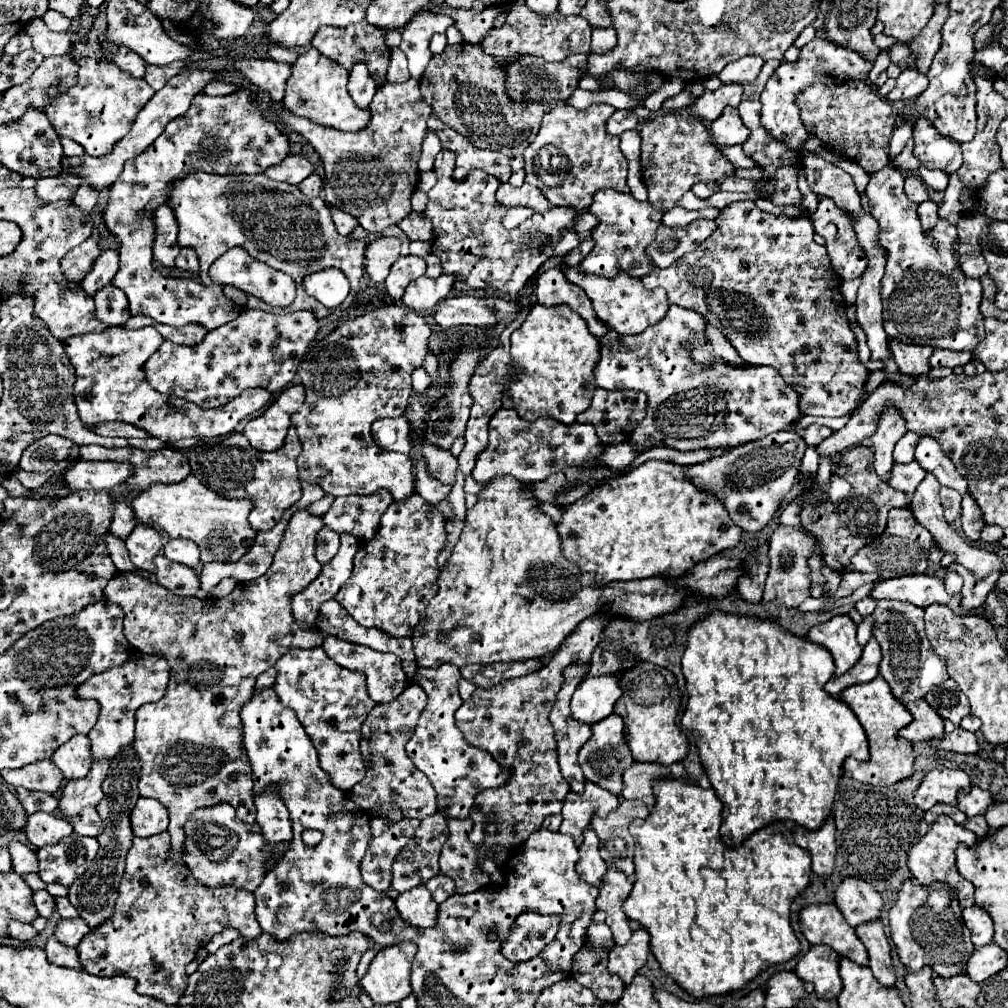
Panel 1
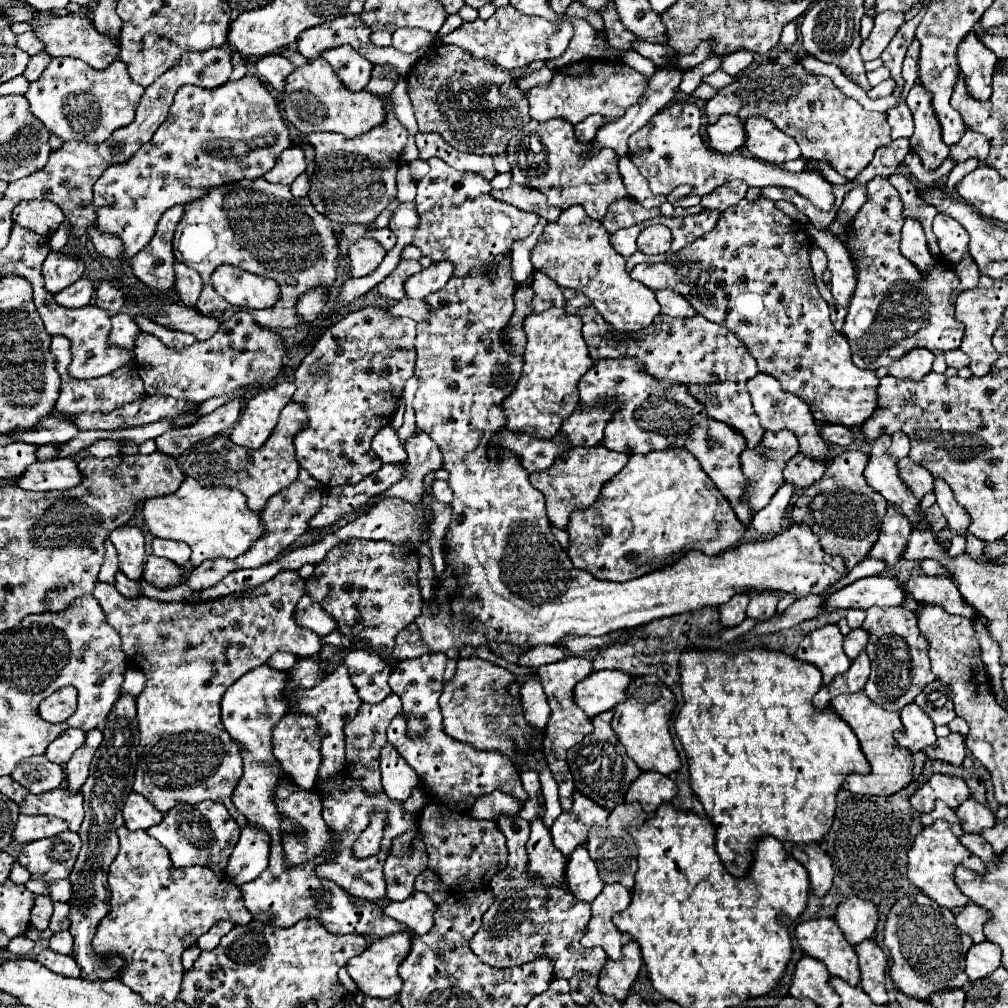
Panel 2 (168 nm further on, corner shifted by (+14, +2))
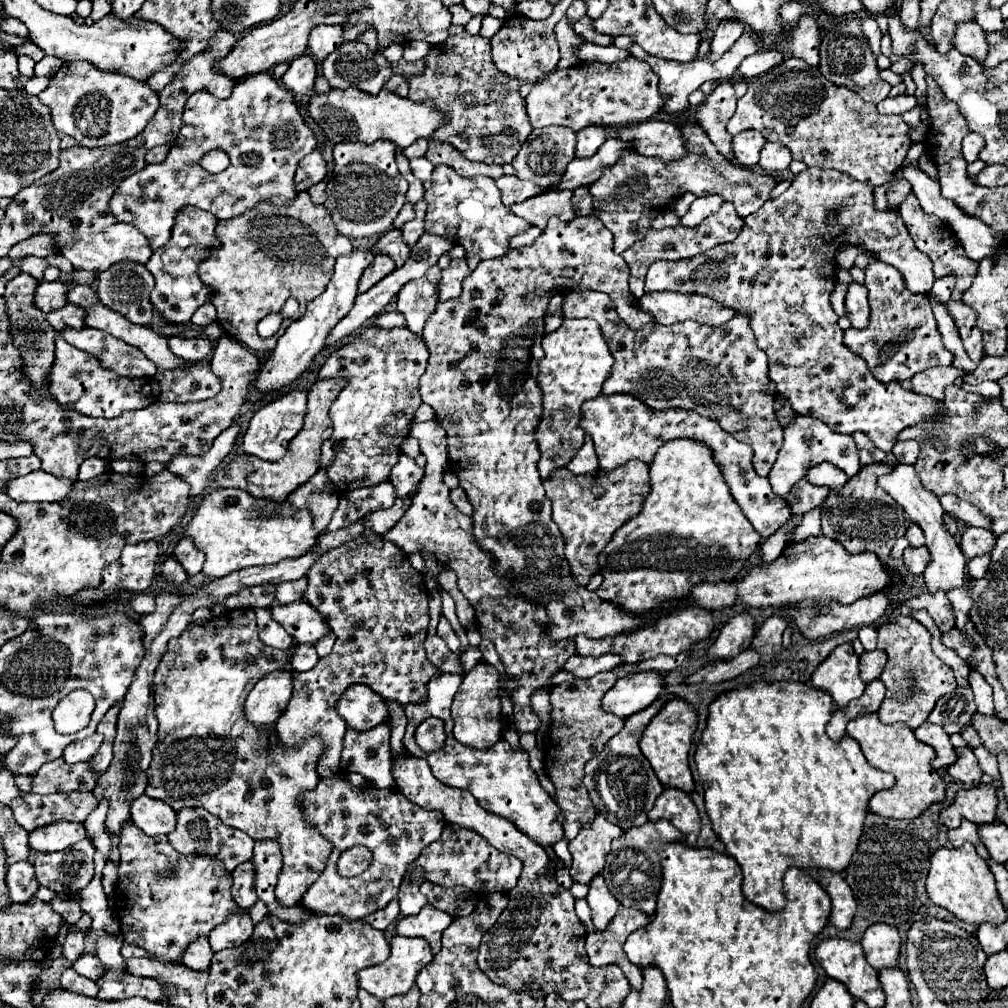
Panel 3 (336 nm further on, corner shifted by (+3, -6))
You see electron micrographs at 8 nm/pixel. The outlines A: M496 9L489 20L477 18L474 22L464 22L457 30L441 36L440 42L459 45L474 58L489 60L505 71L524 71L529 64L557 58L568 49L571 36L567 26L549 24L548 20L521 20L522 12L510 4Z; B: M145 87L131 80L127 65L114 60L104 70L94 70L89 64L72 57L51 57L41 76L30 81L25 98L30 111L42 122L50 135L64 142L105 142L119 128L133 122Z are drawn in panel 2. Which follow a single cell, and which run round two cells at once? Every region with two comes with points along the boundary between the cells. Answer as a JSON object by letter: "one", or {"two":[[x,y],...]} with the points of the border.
{"A":"one","B":"one"}

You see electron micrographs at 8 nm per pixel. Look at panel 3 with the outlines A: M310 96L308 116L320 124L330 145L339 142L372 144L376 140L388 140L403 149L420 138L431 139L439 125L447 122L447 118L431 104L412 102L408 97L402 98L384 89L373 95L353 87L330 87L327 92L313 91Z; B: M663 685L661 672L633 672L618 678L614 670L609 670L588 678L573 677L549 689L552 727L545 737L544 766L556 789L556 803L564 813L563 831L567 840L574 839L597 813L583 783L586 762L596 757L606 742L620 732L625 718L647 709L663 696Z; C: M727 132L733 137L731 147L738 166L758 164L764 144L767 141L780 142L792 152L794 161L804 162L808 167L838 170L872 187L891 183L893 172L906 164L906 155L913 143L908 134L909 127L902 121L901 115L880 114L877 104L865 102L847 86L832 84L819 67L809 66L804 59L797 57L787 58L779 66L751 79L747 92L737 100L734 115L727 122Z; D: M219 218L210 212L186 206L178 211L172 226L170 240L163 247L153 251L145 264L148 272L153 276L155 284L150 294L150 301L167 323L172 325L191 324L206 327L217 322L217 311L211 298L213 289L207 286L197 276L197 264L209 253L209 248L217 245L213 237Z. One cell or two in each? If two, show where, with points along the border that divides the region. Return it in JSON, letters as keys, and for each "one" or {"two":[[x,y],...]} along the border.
{"A":"one","B":{"two":[[618,678],[601,697],[600,706],[606,712],[624,719]]},"C":{"two":[[733,137],[740,131],[752,128],[758,131],[766,141]]},"D":{"two":[[210,300],[207,299],[192,314],[191,321]]}}

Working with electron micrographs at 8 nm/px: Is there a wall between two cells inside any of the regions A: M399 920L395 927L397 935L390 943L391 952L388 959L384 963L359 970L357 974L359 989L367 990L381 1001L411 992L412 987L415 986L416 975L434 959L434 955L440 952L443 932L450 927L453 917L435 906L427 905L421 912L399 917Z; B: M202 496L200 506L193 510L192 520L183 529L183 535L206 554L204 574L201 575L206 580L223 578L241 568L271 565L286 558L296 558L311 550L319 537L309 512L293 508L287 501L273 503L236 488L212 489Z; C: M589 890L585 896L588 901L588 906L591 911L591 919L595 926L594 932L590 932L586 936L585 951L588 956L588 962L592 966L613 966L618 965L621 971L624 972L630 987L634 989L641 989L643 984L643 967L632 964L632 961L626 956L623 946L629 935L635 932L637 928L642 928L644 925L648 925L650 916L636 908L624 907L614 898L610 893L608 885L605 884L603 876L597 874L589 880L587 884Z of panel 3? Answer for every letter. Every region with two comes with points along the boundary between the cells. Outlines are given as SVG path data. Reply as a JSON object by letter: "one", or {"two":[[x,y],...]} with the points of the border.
{"A":{"two":[[397,935],[418,936],[422,938],[428,944],[433,955]]},"B":"one","C":{"two":[[620,904],[617,912],[605,928],[596,930]]}}

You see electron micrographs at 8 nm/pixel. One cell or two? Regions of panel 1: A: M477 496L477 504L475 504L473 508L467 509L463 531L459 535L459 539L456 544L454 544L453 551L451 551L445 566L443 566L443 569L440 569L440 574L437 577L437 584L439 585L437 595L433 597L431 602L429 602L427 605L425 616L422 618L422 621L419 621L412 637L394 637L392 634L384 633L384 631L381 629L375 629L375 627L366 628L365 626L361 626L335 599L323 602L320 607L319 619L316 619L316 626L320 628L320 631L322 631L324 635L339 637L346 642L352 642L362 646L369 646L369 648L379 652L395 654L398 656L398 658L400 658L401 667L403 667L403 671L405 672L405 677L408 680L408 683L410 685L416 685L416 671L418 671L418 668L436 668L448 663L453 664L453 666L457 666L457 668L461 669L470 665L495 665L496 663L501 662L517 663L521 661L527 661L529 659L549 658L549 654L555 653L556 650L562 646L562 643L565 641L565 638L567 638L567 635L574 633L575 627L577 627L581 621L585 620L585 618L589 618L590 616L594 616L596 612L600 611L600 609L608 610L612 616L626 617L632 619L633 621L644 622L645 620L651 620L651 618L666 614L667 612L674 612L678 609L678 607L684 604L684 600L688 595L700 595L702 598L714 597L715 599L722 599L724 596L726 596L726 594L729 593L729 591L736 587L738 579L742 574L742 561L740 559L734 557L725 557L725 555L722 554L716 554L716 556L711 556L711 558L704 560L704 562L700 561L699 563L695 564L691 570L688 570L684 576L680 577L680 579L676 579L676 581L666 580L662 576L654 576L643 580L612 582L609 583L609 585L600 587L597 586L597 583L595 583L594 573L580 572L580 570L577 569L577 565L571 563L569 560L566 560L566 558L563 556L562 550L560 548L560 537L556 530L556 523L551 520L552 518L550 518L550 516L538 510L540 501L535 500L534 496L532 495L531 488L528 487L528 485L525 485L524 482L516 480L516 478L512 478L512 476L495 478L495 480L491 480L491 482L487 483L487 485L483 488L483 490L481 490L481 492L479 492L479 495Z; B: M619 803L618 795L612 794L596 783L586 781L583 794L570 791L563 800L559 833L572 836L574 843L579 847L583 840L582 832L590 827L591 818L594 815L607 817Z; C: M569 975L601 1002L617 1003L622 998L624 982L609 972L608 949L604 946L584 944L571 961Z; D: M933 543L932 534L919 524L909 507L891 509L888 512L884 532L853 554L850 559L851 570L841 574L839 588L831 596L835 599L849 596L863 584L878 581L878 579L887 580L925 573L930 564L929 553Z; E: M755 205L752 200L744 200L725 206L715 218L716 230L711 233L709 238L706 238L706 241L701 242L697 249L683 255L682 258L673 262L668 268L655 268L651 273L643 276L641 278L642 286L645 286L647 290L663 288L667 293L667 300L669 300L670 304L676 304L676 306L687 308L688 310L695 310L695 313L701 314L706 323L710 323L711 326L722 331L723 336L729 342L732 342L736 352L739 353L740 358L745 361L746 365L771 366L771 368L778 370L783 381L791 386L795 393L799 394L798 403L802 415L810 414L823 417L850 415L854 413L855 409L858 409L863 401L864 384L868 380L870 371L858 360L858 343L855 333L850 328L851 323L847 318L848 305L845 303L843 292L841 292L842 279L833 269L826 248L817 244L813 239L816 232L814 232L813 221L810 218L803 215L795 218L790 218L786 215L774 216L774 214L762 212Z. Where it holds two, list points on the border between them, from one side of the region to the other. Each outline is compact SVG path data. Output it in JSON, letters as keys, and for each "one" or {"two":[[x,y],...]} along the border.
{"A":{"two":[[412,637],[411,645],[414,662],[418,667]]},"B":"one","C":"one","D":{"two":[[851,570],[871,572],[878,578]]},"E":"one"}

